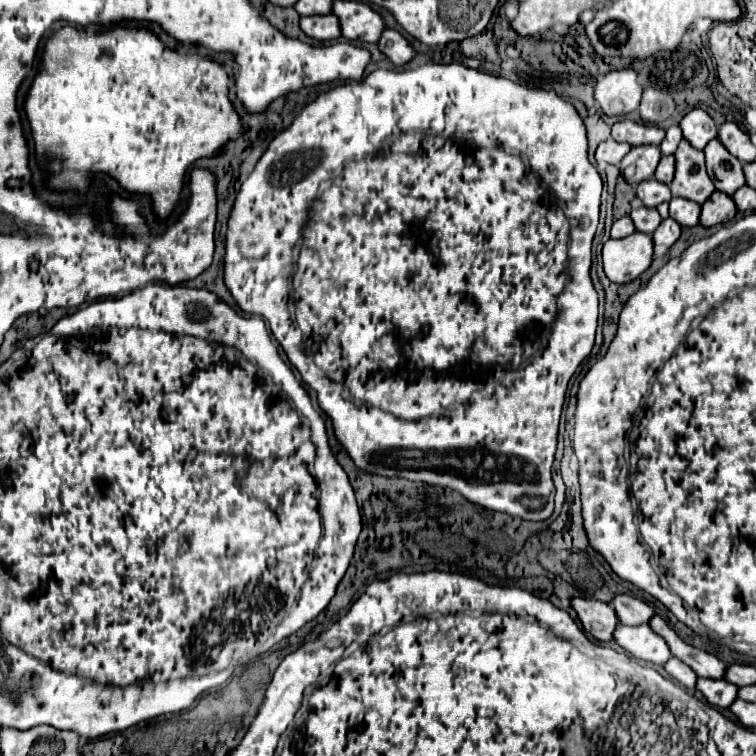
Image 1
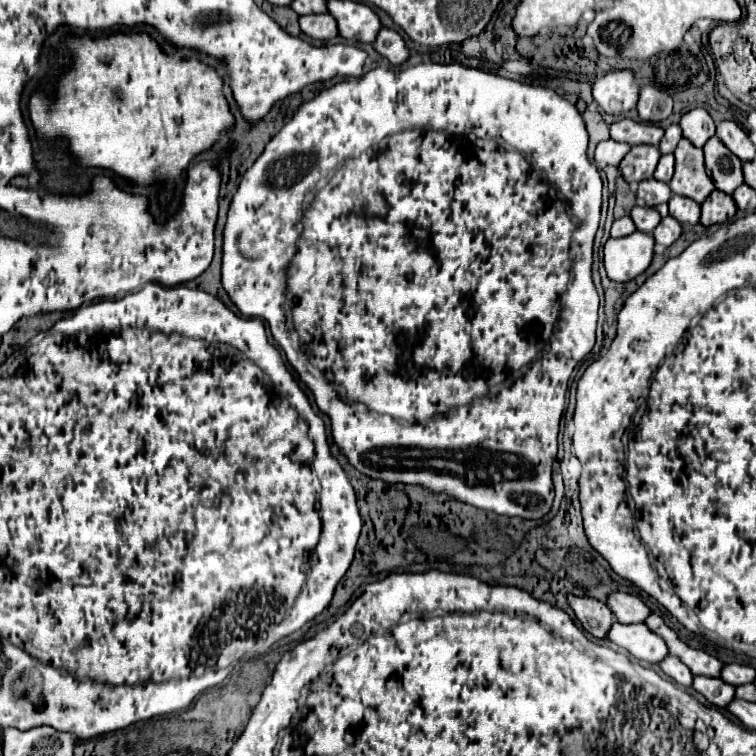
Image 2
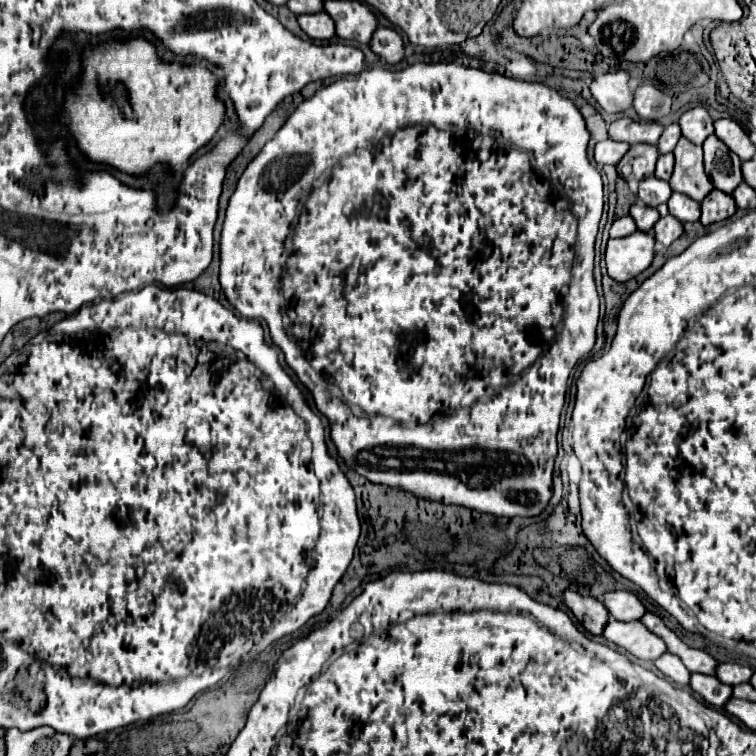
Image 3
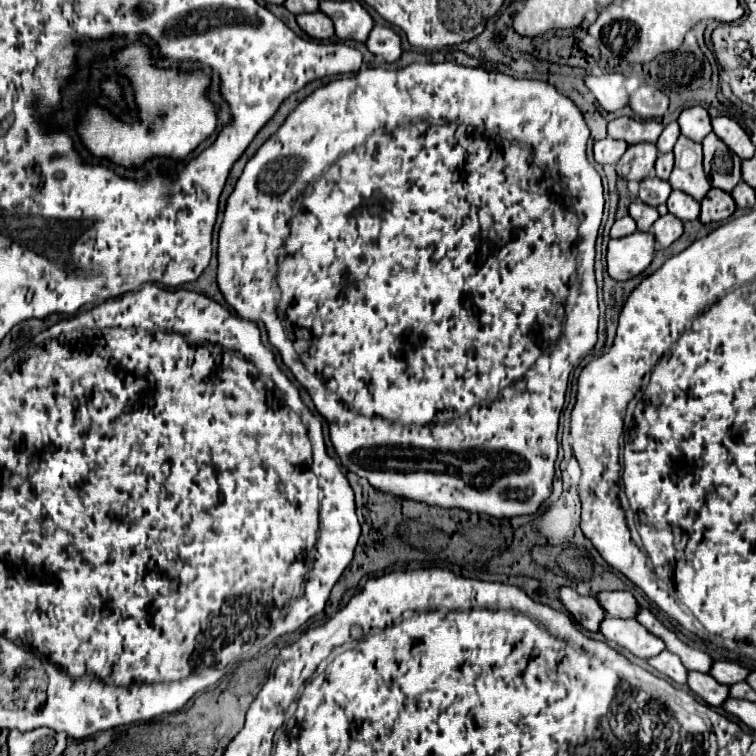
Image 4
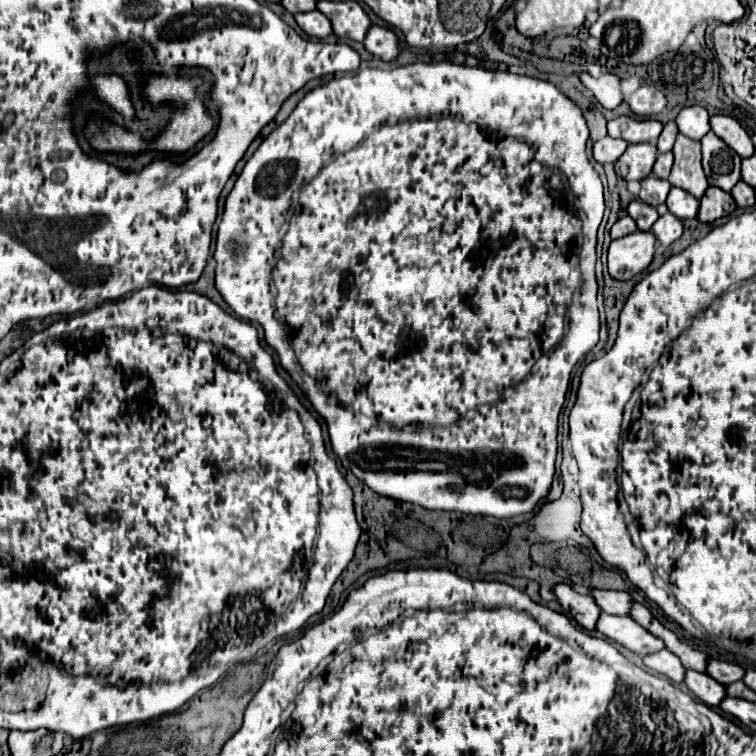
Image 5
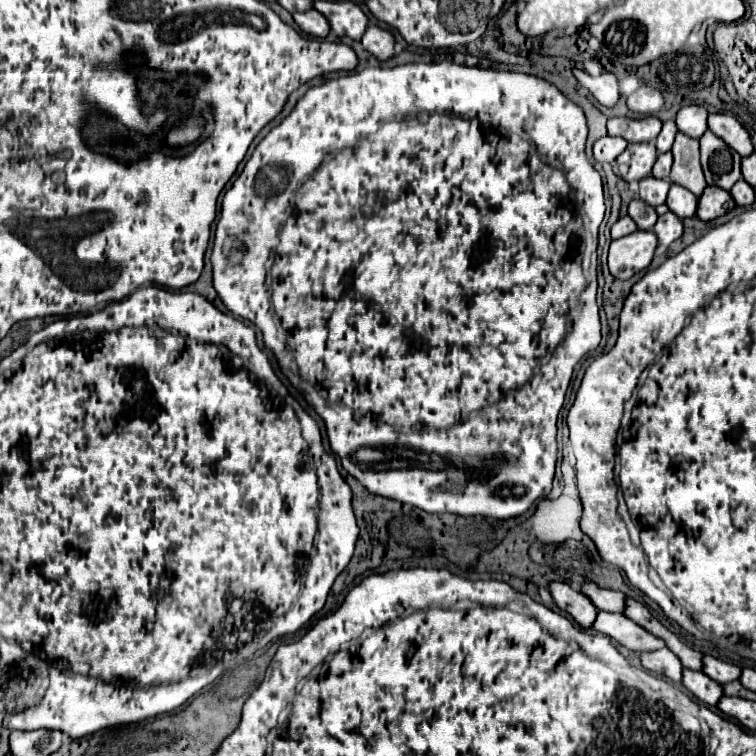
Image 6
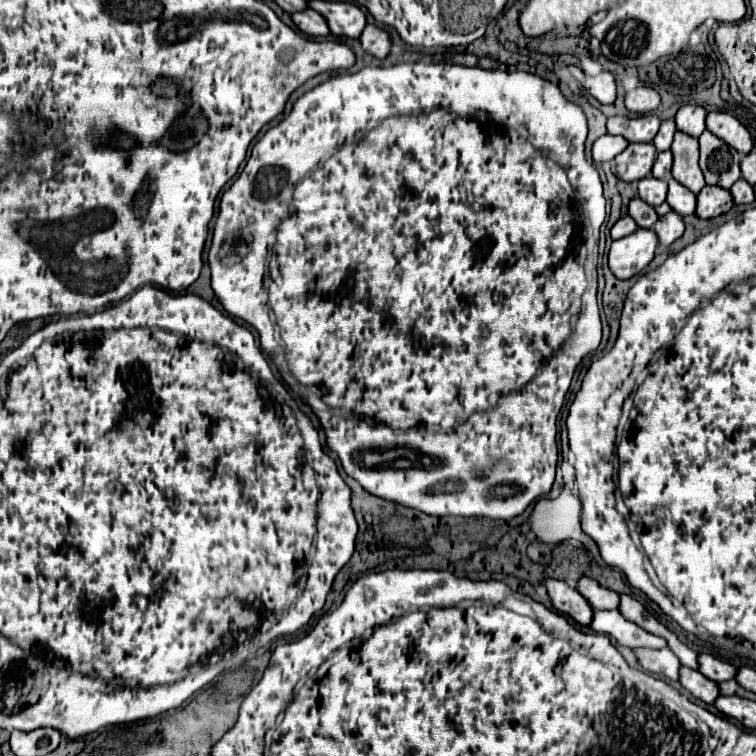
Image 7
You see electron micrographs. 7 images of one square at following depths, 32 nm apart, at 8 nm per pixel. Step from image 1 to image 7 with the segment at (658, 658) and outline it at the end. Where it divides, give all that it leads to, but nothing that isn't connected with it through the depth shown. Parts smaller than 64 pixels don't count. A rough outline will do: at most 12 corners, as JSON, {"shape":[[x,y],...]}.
{"shape":[[594,610],[590,628],[628,648],[664,648],[618,610]]}

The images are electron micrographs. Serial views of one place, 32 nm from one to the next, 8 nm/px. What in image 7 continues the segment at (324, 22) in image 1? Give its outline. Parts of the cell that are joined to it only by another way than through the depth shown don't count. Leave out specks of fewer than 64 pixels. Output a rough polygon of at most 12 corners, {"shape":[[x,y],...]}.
{"shape":[[314,10],[292,14],[296,28],[308,36],[326,36],[326,20]]}

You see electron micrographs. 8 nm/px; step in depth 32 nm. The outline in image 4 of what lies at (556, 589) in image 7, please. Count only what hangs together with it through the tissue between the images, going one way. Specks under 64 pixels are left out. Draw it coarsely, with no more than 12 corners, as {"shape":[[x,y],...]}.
{"shape":[[560,586],[558,598],[582,628],[598,632],[604,610],[594,596]]}

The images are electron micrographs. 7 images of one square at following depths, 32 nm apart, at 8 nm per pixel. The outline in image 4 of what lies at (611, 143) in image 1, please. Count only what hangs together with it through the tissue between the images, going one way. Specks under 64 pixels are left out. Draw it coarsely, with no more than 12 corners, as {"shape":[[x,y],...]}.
{"shape":[[612,138],[594,144],[598,164],[616,164],[628,144]]}

